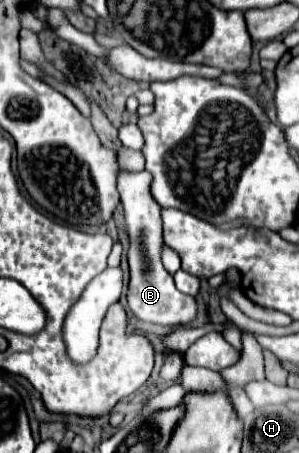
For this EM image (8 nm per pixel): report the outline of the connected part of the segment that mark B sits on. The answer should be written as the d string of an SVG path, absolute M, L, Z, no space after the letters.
M143 169L139 173L125 173L119 171L117 189L121 195L121 203L125 207L125 219L127 219L127 231L131 239L129 247L129 269L131 269L131 283L127 301L131 311L141 319L149 323L159 325L173 325L173 323L189 323L197 315L197 303L191 295L185 295L177 291L173 283L173 275L165 271L161 263L161 207L151 195L151 175Z

